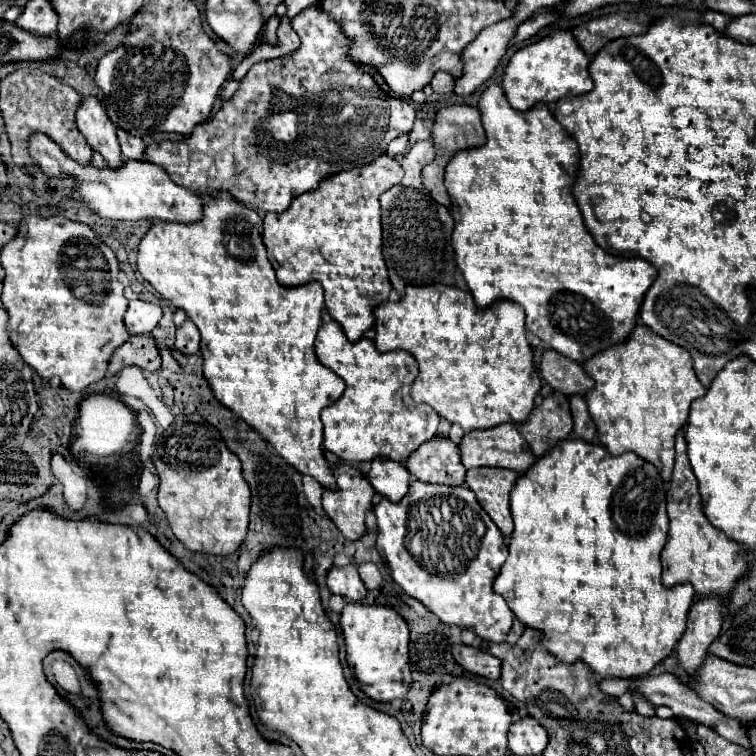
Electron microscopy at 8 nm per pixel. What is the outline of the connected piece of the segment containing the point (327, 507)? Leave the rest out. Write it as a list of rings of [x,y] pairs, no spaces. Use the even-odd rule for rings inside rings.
[[[338,462],[332,472],[334,472],[334,478],[338,482],[338,490],[324,488],[324,492],[322,492],[322,508],[330,516],[330,520],[340,528],[344,538],[356,540],[356,538],[360,538],[366,532],[364,514],[370,508],[370,502],[372,502],[372,496],[374,496],[374,488],[368,482],[368,478],[356,466],[348,464],[348,462]]]

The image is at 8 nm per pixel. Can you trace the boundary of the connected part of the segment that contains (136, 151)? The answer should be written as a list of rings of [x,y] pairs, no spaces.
[[[118,128],[118,140],[122,146],[122,158],[124,160],[140,160],[144,158],[144,142],[138,136],[132,136],[130,132],[124,132],[122,128]]]

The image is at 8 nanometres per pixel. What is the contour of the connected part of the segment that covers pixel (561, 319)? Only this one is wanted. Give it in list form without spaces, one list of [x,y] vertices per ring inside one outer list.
[[[490,84],[480,94],[478,110],[482,114],[482,124],[486,130],[486,142],[482,146],[476,146],[476,148],[466,148],[466,150],[454,152],[454,156],[450,158],[450,162],[446,166],[446,174],[444,174],[444,184],[446,184],[446,190],[448,190],[450,200],[452,200],[452,218],[454,218],[452,246],[456,252],[456,264],[462,270],[462,276],[464,276],[464,280],[466,280],[466,284],[468,284],[468,288],[470,288],[470,292],[472,292],[472,296],[480,308],[490,306],[494,300],[512,300],[512,302],[520,304],[526,310],[526,328],[530,332],[534,332],[540,340],[544,340],[556,352],[572,358],[576,362],[584,362],[586,358],[594,356],[596,352],[600,352],[612,344],[622,342],[630,334],[630,330],[636,324],[636,314],[640,310],[642,298],[656,278],[656,268],[638,256],[636,258],[622,258],[622,256],[608,254],[594,242],[594,238],[590,236],[590,232],[584,226],[582,214],[580,214],[580,210],[574,202],[574,196],[572,196],[572,182],[574,182],[576,164],[578,164],[578,146],[566,134],[566,130],[554,120],[552,112],[548,110],[548,106],[544,102],[532,106],[528,112],[516,112],[508,104],[504,90],[498,84]]]

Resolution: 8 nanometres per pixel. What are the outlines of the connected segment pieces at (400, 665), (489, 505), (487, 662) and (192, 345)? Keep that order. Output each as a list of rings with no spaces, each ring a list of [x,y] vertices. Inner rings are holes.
[[[348,564],[344,568],[330,568],[328,588],[348,600],[340,614],[340,626],[346,642],[346,658],[356,672],[360,688],[376,702],[392,702],[396,698],[404,698],[412,686],[408,664],[410,630],[406,620],[390,606],[358,604],[366,598],[368,588],[360,580],[356,564]]]
[[[474,468],[466,472],[466,486],[476,494],[480,506],[488,512],[504,536],[512,534],[512,516],[508,494],[518,474],[504,468]]]
[[[466,644],[452,646],[452,654],[464,670],[490,678],[490,680],[500,678],[500,660],[496,660],[496,656],[482,652],[480,648],[474,648],[474,646],[466,646]]]
[[[186,320],[176,332],[176,350],[182,354],[196,354],[200,344],[200,332],[192,320]]]

